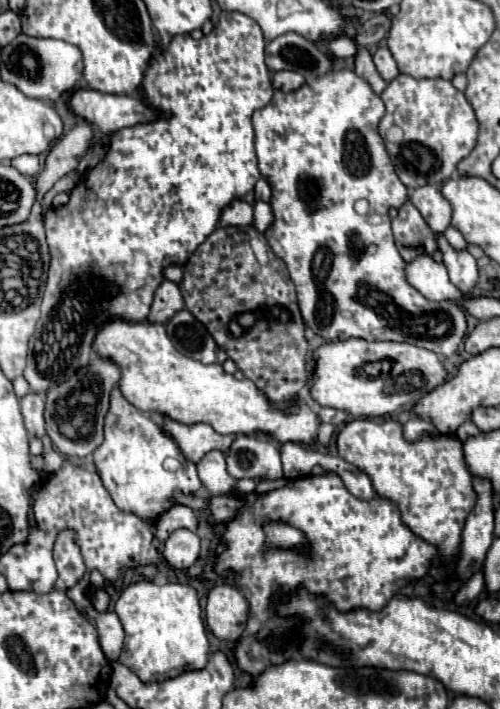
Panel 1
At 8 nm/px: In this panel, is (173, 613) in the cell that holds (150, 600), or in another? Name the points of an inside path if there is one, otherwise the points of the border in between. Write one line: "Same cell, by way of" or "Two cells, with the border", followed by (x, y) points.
Same cell, by way of (161, 611)

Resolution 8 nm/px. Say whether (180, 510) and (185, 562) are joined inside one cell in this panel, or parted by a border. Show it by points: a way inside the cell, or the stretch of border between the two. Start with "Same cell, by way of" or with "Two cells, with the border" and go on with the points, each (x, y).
Two cells, with the border (161, 544), (166, 542), (166, 539), (178, 529), (184, 528), (196, 532)

